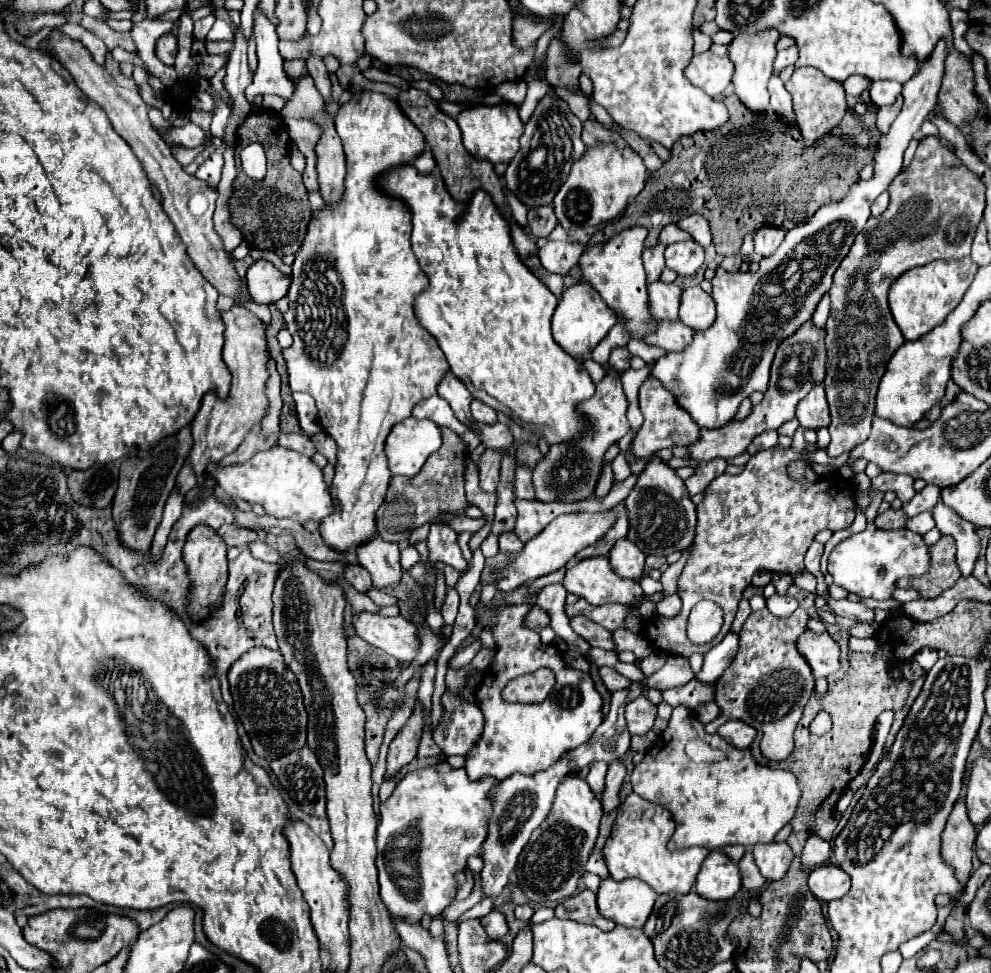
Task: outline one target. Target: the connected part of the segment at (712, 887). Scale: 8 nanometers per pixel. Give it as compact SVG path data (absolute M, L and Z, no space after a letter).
M712 851L702 863L700 875L696 877L696 893L710 901L732 899L742 887L740 871L722 851Z

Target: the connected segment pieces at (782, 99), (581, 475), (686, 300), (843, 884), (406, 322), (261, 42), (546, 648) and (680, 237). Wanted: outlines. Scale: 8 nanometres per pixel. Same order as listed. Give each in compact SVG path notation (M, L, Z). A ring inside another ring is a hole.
M772 75L772 79L770 79L770 107L786 117L784 123L796 123L790 95L784 89L784 83L782 83L782 79L778 75Z
M608 373L596 385L596 393L588 401L580 403L580 407L576 407L576 409L580 415L586 417L586 423L590 427L580 437L568 439L568 443L550 445L548 453L536 463L536 467L532 471L536 501L572 503L572 501L582 501L582 499L592 497L596 483L600 479L602 467L604 467L606 447L612 443L618 443L618 439L624 437L624 423L628 423L628 419L626 419L628 401L622 391L622 381L618 375Z
M688 287L680 297L680 321L684 321L694 331L704 331L716 319L716 307L712 297L702 291L702 287Z
M828 865L828 867L814 869L810 873L808 885L810 885L810 891L820 901L832 901L846 895L846 891L850 889L850 877L840 867Z
M354 91L352 93L352 99L348 103L344 103L340 109L338 109L338 115L334 117L334 123L336 123L336 131L344 143L344 153L346 153L346 161L348 161L348 175L346 175L346 181L344 181L344 197L342 197L342 203L338 203L336 207L332 205L324 205L322 211L314 213L312 215L312 221L308 225L308 233L306 233L306 239L296 255L296 261L292 265L292 285L290 285L290 291L288 291L288 297L290 297L290 309L284 313L284 321L286 321L286 329L292 333L294 337L294 345L284 349L284 359L286 359L286 365L288 365L288 375L290 375L290 389L292 391L302 391L302 393L308 393L314 397L316 401L316 407L318 407L318 417L320 417L320 425L322 429L338 443L338 463L336 463L336 477L334 477L334 483L332 483L332 499L334 499L334 513L328 515L328 519L324 519L320 523L320 533L322 533L322 539L336 551L348 551L356 545L360 545L362 541L370 539L376 531L376 509L380 507L380 503L384 501L384 493L388 489L388 481L390 481L390 469L388 469L388 463L386 463L386 455L384 455L384 441L390 433L390 429L404 421L406 417L412 415L412 407L426 399L426 397L432 397L436 395L436 385L440 383L440 379L446 375L446 371L450 369L448 367L448 361L442 353L442 349L438 347L436 339L416 321L416 315L414 315L414 299L416 295L420 295L420 291L424 291L428 287L428 277L424 275L424 271L420 269L412 249L410 249L410 229L412 229L412 223L410 223L410 211L408 207L400 201L400 199L390 199L386 197L384 193L378 191L378 185L376 185L376 177L380 173L384 173L386 169L394 167L394 165L402 165L402 163L410 163L414 157L418 157L424 149L426 149L426 143L424 143L424 135L420 133L420 129L416 129L408 117L404 115L404 111L400 109L400 105L396 103L394 97L388 97L384 93L374 93L374 91Z
M260 11L254 15L254 41L258 53L258 69L252 85L244 91L246 101L254 99L256 95L280 95L284 99L290 99L292 81L282 69L284 59L278 53L276 27Z
M528 603L522 605L504 605L498 609L490 609L490 607L478 607L476 613L480 617L480 621L484 625L490 625L494 629L494 639L496 639L496 657L492 661L492 665L488 667L488 671L484 671L474 697L476 703L484 715L484 731L482 737L476 741L474 749L468 751L466 755L466 765L464 769L468 771L470 779L482 779L482 777L494 777L498 781L510 777L512 773L522 773L522 775L532 775L538 771L548 769L550 765L554 765L558 761L558 757L570 749L576 749L578 745L584 745L590 741L590 737L594 735L594 731L598 729L598 725L602 723L602 697L600 693L594 689L594 681L590 677L590 673L582 673L582 671L574 671L568 669L562 661L562 653L554 647L554 645L544 645L540 641L540 635L534 633L532 629L524 627L524 615L530 611ZM540 667L548 667L556 673L556 685L550 691L550 695L546 697L546 701L542 703L506 703L502 699L502 689L506 687L506 683L514 677L526 675L526 673L534 673Z
M664 227L664 229L660 231L660 241L662 241L664 245L670 245L670 243L674 243L674 241L688 241L688 239L690 239L690 235L684 233L684 231L678 229L678 227Z

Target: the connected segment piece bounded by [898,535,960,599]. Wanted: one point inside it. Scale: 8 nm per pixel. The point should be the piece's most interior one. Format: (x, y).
(944, 572)

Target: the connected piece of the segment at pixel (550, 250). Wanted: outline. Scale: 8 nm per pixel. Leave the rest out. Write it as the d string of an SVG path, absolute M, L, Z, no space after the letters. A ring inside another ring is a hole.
M548 241L540 251L540 263L546 271L556 275L568 275L568 271L578 263L580 253L584 251L578 243L562 243L562 241Z

